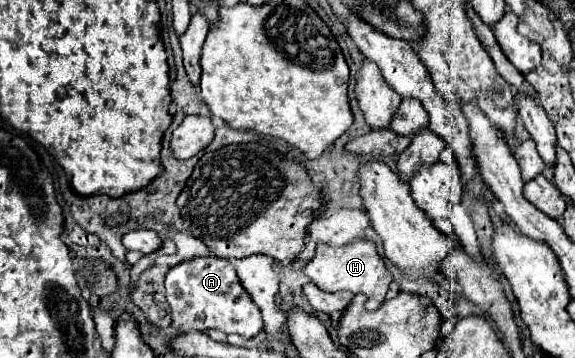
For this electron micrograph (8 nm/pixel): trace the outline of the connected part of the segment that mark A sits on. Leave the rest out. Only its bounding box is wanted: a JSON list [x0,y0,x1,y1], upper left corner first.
[165,256,263,338]

